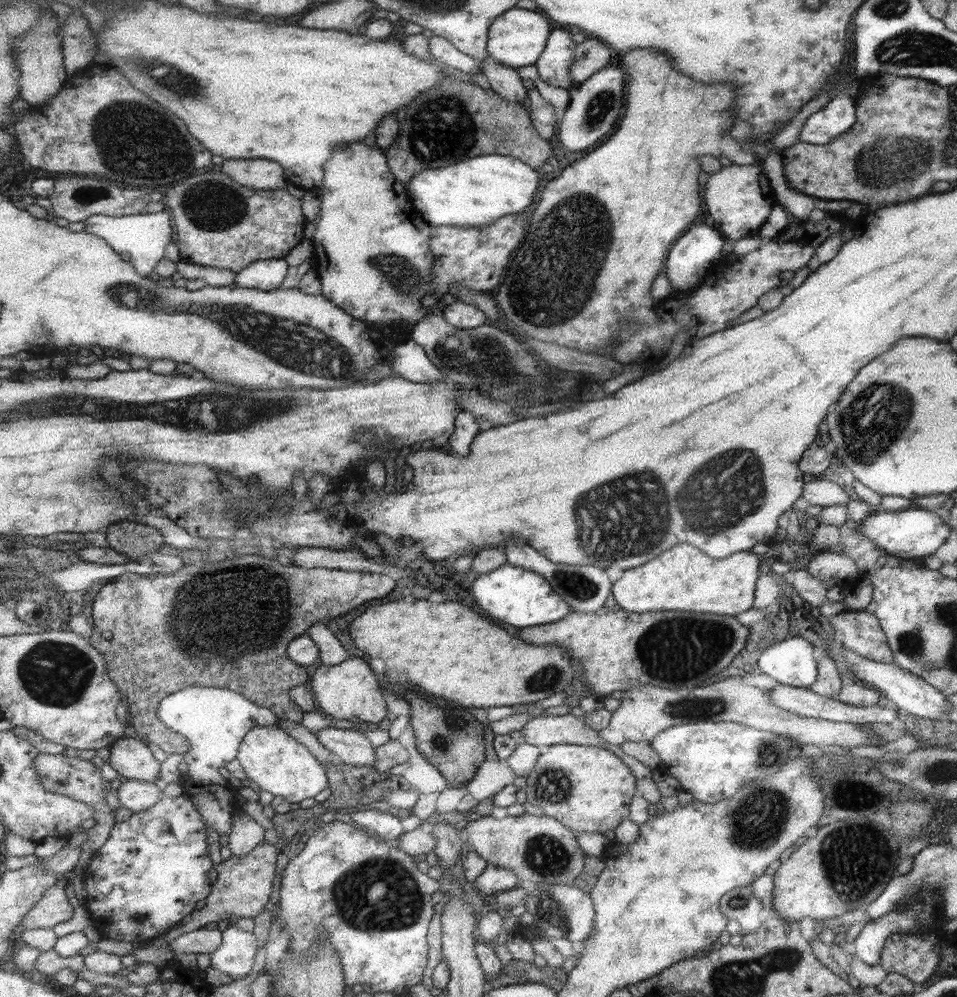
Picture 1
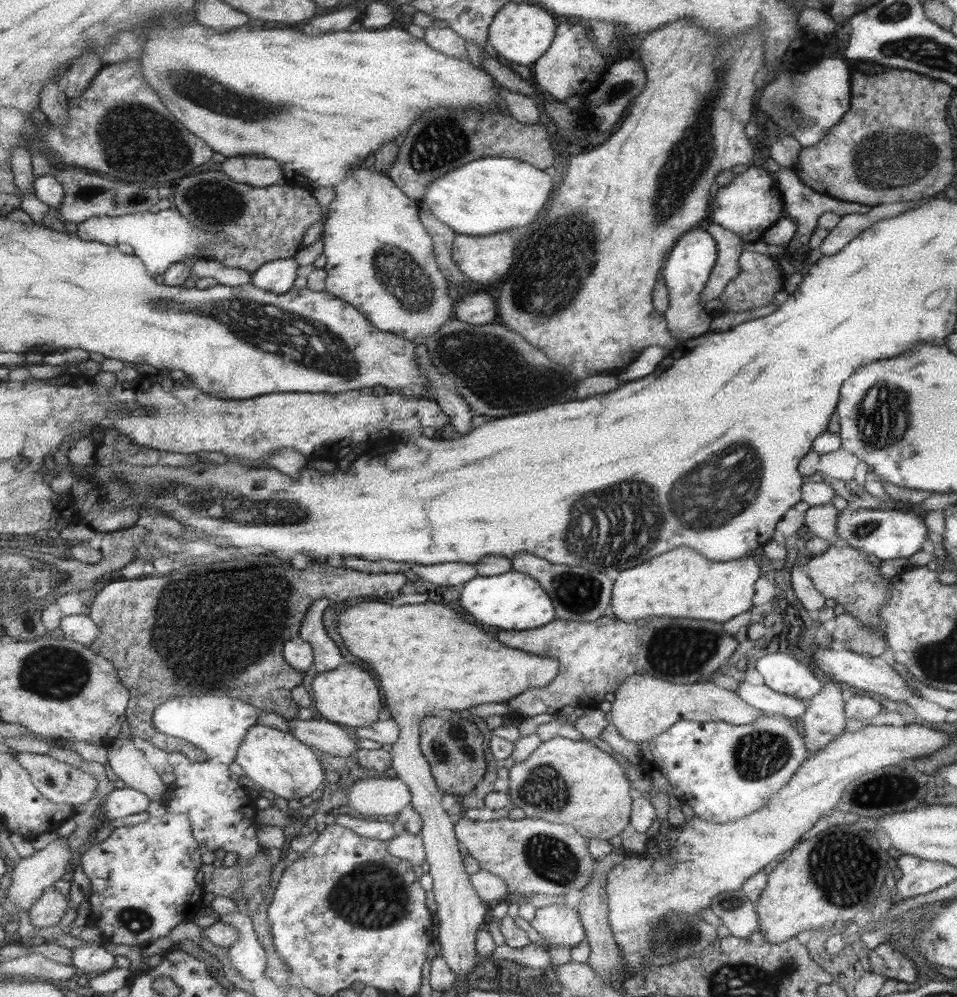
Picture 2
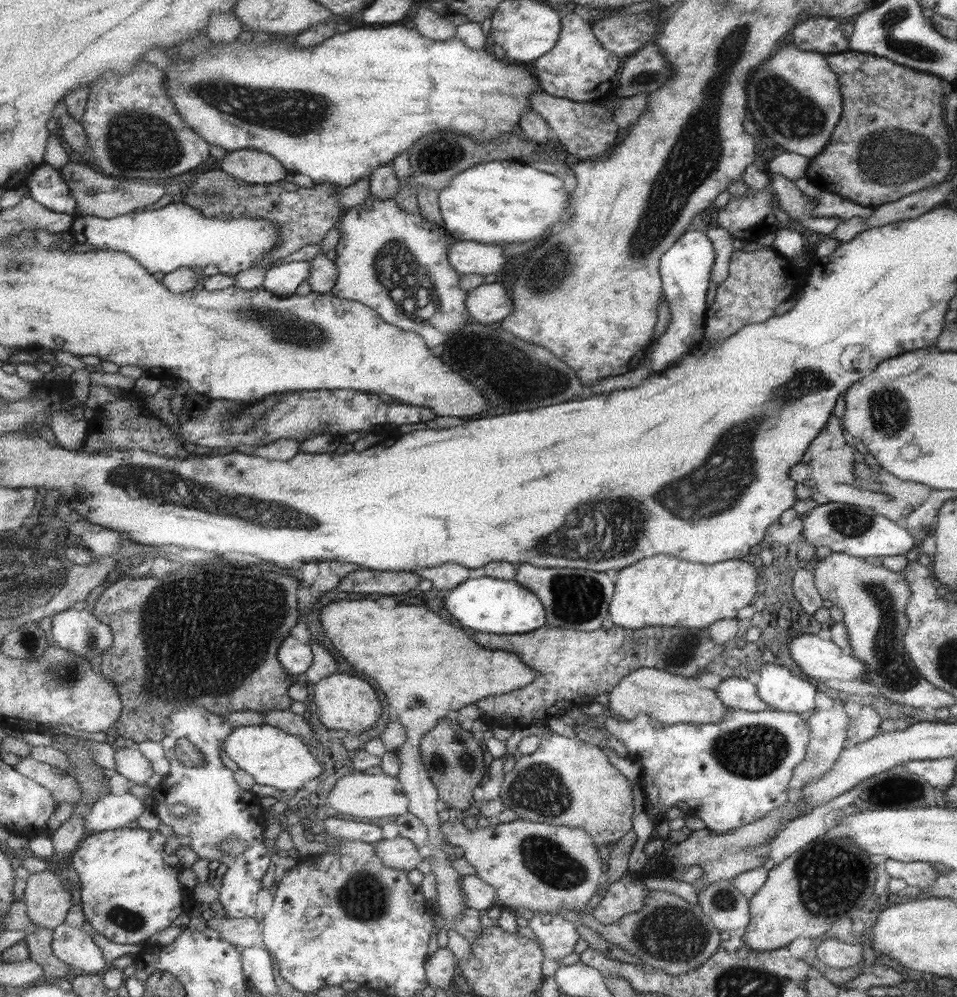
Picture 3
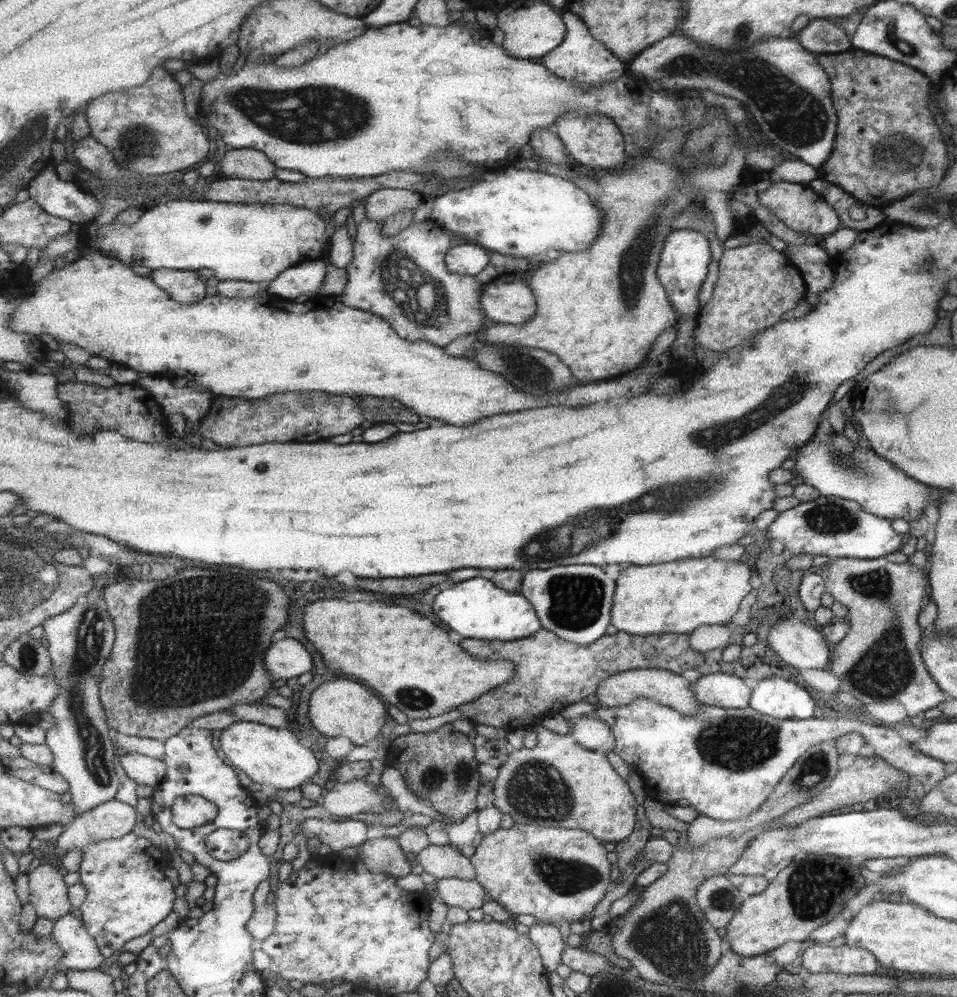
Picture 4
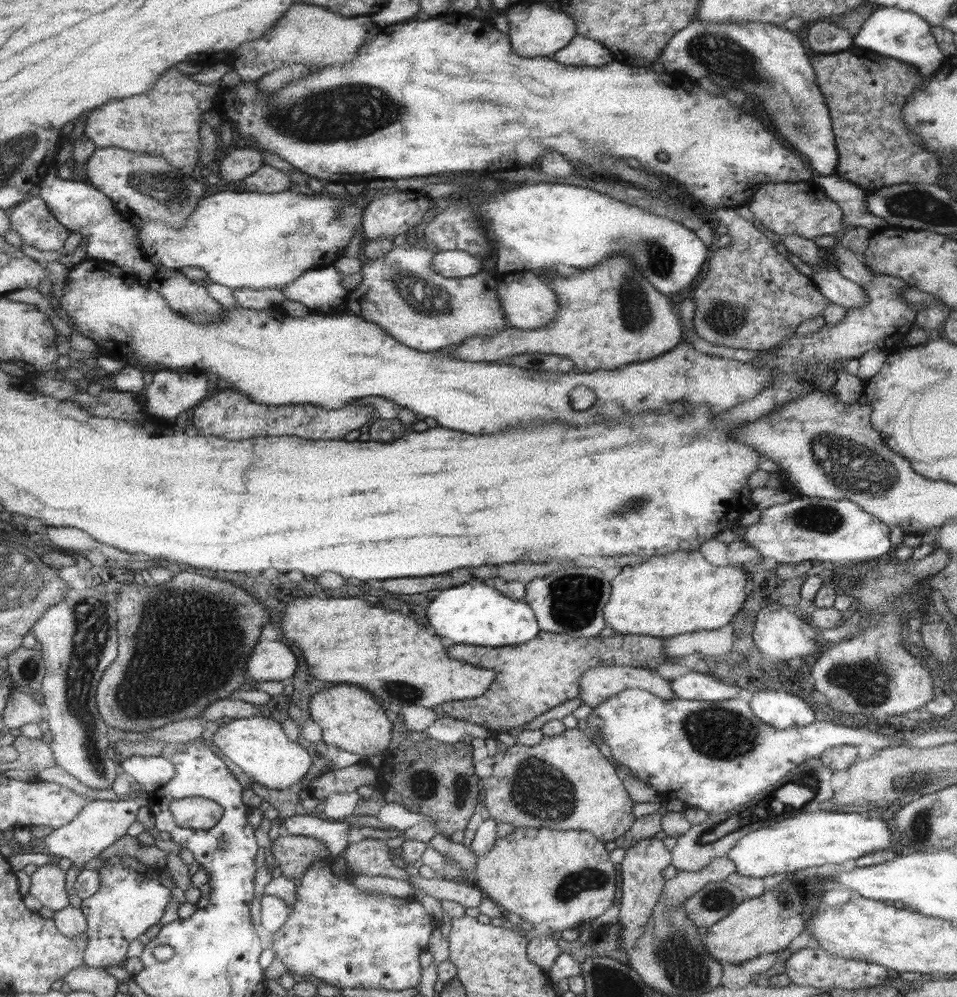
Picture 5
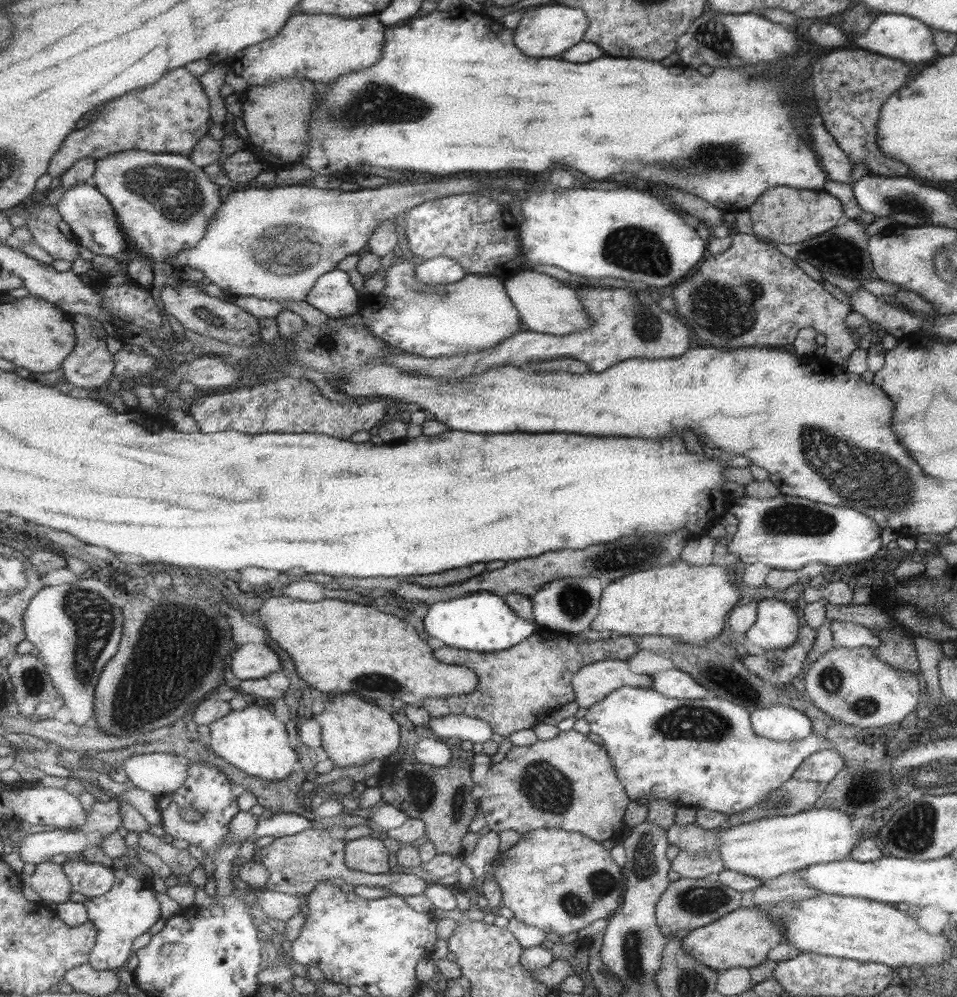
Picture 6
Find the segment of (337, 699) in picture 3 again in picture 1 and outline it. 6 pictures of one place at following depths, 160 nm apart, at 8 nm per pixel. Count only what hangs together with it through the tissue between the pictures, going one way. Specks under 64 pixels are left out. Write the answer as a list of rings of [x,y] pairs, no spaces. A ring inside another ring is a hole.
[[[351,657],[341,664],[327,666],[321,664],[312,676],[311,686],[318,702],[319,711],[328,718],[351,720],[359,718],[373,726],[387,719],[387,702],[383,685],[379,682],[369,663],[361,657]]]

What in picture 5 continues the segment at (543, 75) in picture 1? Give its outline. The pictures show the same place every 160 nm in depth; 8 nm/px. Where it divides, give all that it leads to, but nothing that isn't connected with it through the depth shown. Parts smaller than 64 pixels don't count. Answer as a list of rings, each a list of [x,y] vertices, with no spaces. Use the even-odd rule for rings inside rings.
[[[579,33],[567,47],[561,48],[561,51],[553,54],[551,58],[557,63],[569,66],[603,66],[614,60],[603,46]]]

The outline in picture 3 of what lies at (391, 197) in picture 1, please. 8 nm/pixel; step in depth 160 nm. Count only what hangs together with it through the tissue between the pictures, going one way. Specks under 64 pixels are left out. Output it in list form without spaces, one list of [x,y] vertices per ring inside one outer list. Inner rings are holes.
[[[370,195],[363,204],[346,209],[338,229],[341,232],[341,237],[340,243],[335,251],[340,254],[340,257],[335,260],[335,264],[340,270],[340,275],[335,288],[332,290],[335,296],[342,299],[359,301],[366,304],[368,307],[377,309],[377,312],[386,321],[389,321],[389,324],[397,325],[407,332],[416,332],[417,334],[424,336],[429,348],[445,344],[450,339],[450,336],[456,335],[466,327],[465,322],[470,322],[472,320],[470,310],[468,309],[469,291],[465,291],[459,286],[461,276],[459,276],[459,273],[450,264],[450,249],[452,245],[451,235],[441,225],[437,225],[429,219],[426,219],[423,214],[409,214],[408,212],[405,212],[400,207],[400,204],[397,204],[395,198],[378,200],[378,198],[374,198],[374,196]]]

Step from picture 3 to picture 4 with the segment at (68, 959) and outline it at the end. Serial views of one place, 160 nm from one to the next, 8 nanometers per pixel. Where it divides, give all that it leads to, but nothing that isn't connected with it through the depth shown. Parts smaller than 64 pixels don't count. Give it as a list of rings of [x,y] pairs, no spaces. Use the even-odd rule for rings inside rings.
[[[69,913],[57,920],[53,929],[53,938],[65,952],[63,961],[57,964],[57,970],[102,970],[108,965],[82,918]]]

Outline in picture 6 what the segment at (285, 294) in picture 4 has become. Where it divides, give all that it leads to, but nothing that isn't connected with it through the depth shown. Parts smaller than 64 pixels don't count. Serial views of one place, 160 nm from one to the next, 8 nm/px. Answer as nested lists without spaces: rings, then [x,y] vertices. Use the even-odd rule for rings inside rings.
[[[339,269],[321,276],[307,302],[332,319],[354,315],[361,308],[361,298],[352,283],[352,276]]]

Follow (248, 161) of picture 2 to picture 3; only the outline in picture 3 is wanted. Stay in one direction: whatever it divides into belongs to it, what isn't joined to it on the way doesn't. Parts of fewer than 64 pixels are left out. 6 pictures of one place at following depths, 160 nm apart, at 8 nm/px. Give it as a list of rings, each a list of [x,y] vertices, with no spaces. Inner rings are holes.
[[[255,150],[227,154],[223,157],[220,168],[231,177],[255,184],[273,184],[286,179],[290,173],[274,156]]]

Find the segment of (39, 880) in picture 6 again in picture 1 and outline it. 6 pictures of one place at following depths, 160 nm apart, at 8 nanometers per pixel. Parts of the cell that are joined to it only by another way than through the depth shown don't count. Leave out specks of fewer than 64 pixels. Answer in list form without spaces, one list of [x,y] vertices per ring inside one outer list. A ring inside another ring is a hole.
[[[65,881],[50,888],[37,906],[25,915],[20,927],[17,930],[21,933],[24,930],[36,928],[53,928],[59,922],[65,922],[73,918],[73,914],[78,911],[73,909],[67,894],[65,894]]]

